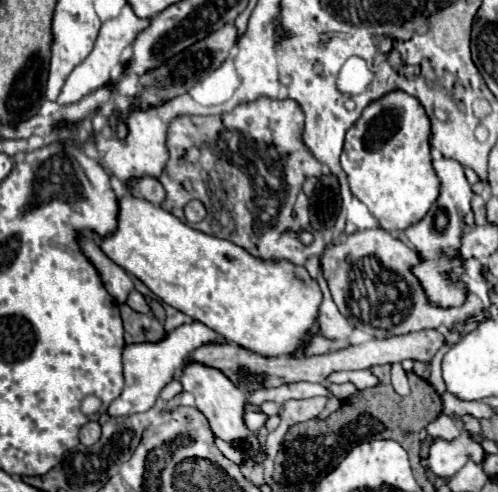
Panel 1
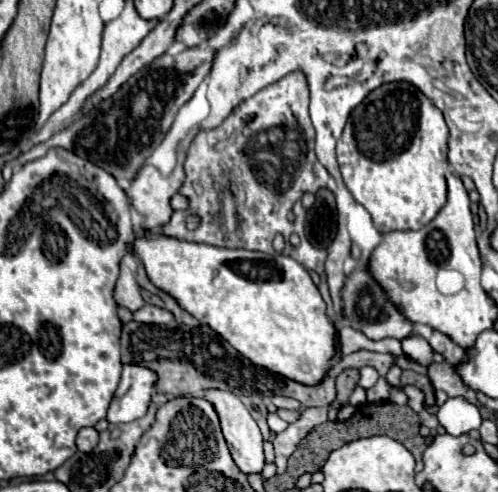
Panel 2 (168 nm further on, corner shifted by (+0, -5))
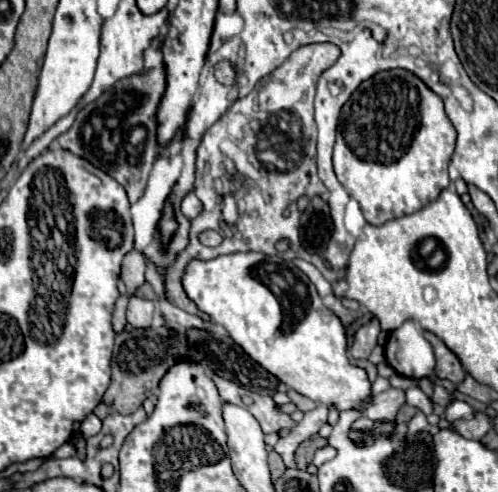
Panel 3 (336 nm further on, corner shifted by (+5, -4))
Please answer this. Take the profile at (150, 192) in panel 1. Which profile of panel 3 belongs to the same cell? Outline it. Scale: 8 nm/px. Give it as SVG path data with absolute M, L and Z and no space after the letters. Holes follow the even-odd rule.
M191 192L191 194L187 194L187 196L183 198L183 202L181 202L181 210L183 210L183 214L185 214L187 218L195 218L195 216L201 214L203 204L201 204L201 200Z

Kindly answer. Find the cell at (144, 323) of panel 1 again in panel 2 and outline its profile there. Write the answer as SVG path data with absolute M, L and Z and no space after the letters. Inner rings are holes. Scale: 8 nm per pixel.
M130 321L122 327L122 363L136 363L144 365L148 369L154 369L158 373L156 389L160 393L178 397L186 393L200 393L204 389L226 389L234 395L288 395L306 407L320 407L330 405L336 397L334 381L344 369L360 369L364 365L374 367L382 377L388 373L388 369L396 363L396 357L392 353L372 353L372 351L356 351L350 355L344 355L338 363L334 363L326 377L316 385L298 385L296 381L290 381L286 377L274 375L268 369L252 365L248 359L238 357L238 351L230 347L228 341L220 339L216 333L212 335L212 329L202 327L188 327L188 325L142 325L136 321Z

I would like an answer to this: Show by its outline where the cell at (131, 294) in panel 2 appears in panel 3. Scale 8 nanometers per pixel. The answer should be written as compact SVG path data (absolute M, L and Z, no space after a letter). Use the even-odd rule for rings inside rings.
M132 295L127 308L127 322L135 328L149 328L153 312L155 312L155 304L151 300Z

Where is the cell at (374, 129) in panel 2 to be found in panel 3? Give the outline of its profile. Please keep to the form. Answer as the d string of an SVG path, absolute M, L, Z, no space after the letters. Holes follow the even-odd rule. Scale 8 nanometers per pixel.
M403 68L383 70L383 72L377 72L371 80L365 80L365 82L351 94L351 98L347 100L347 104L343 106L341 118L339 118L339 126L337 126L335 150L333 150L333 168L335 168L335 174L337 174L339 182L343 184L343 188L359 202L365 220L367 220L369 224L379 226L379 224L385 224L385 222L389 222L389 220L395 220L395 218L401 218L401 216L419 212L419 210L425 208L429 202L437 200L437 196L451 184L449 174L447 174L447 168L449 168L451 154L453 154L453 150L455 150L455 140L457 140L457 132L455 132L451 120L449 120L447 114L445 114L443 100L441 100L435 92L431 92L431 88L427 88L427 84L423 84L423 80L419 80L413 72L407 72L407 70L403 70Z

